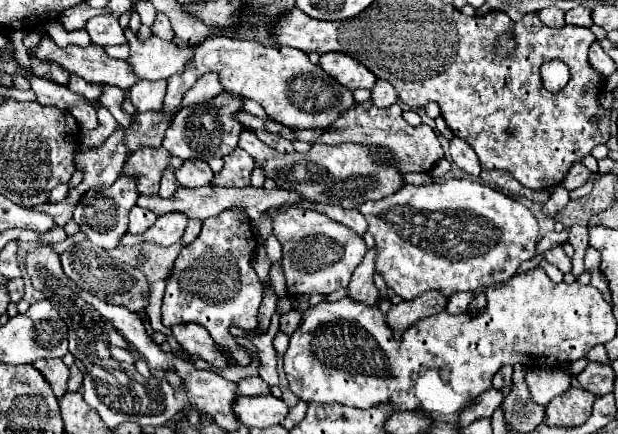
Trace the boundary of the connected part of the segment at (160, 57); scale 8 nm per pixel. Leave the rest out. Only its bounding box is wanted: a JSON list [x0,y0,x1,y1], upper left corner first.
[126,37,192,79]

